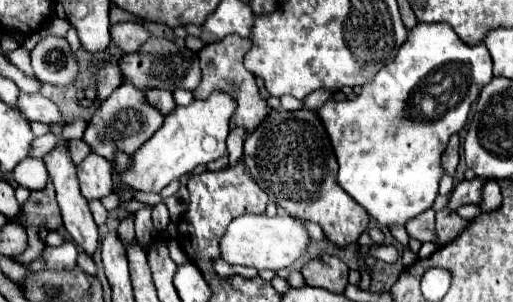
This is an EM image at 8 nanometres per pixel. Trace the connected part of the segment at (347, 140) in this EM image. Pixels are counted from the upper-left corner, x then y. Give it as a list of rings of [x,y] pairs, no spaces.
[[[417,24],[405,44],[399,48],[397,60],[379,70],[373,82],[365,84],[361,94],[353,100],[327,100],[319,108],[327,134],[331,138],[337,162],[339,162],[339,186],[353,196],[371,218],[381,226],[405,226],[409,220],[433,206],[439,194],[439,180],[443,172],[443,152],[449,136],[459,132],[465,122],[471,104],[479,96],[485,84],[493,78],[493,60],[485,46],[467,46],[455,36],[449,24]]]

